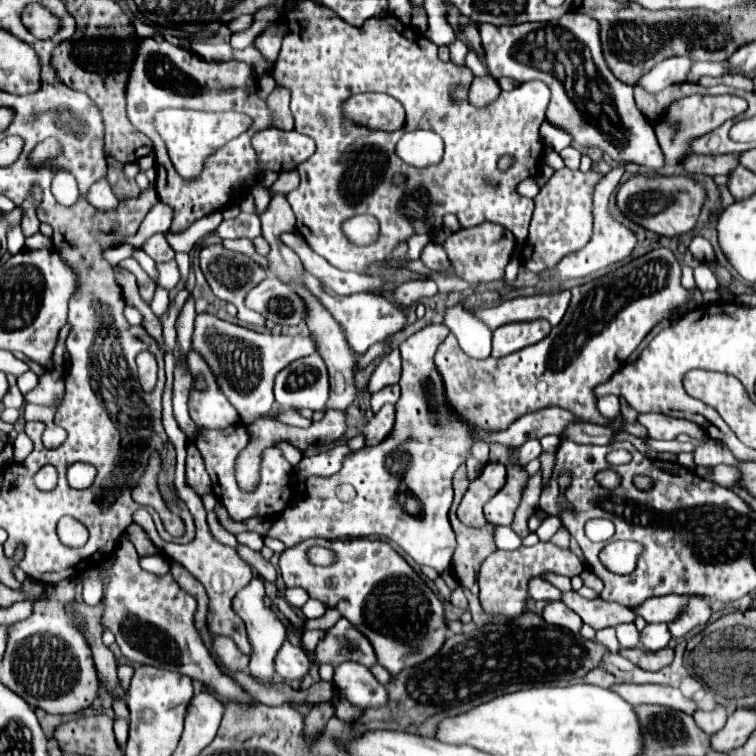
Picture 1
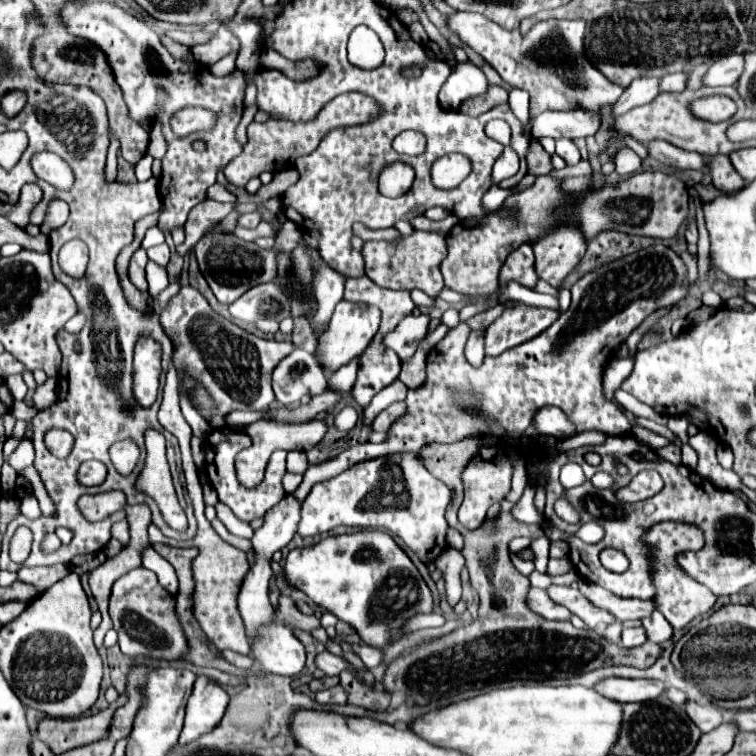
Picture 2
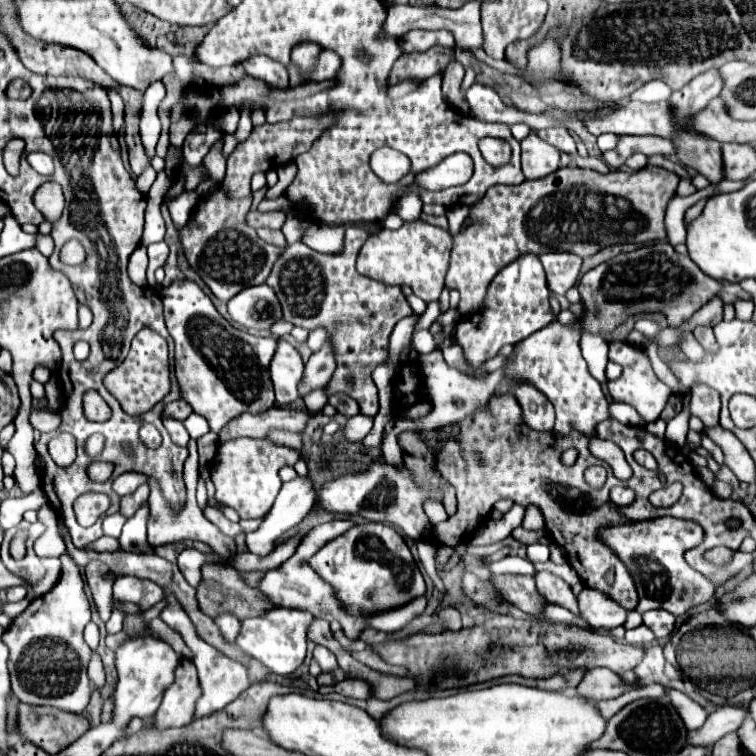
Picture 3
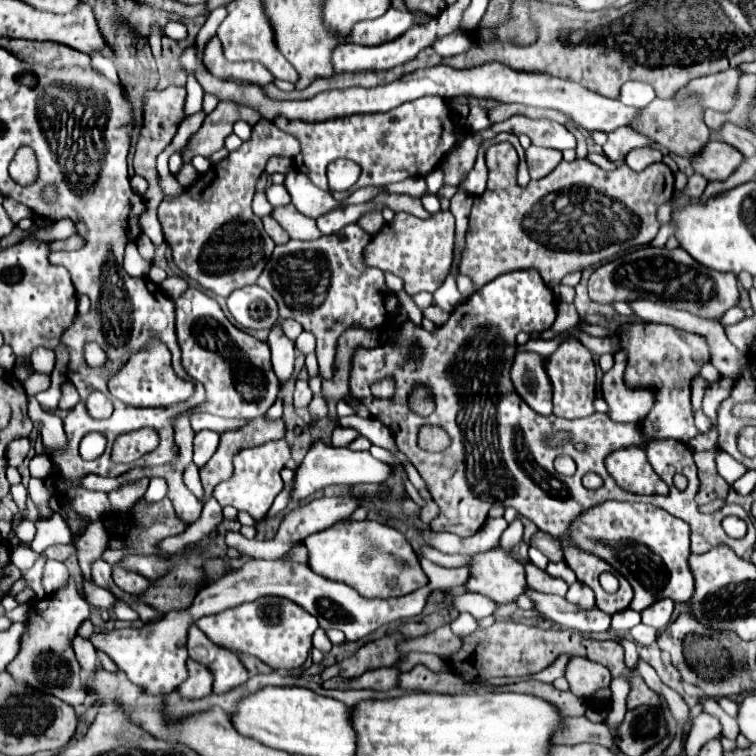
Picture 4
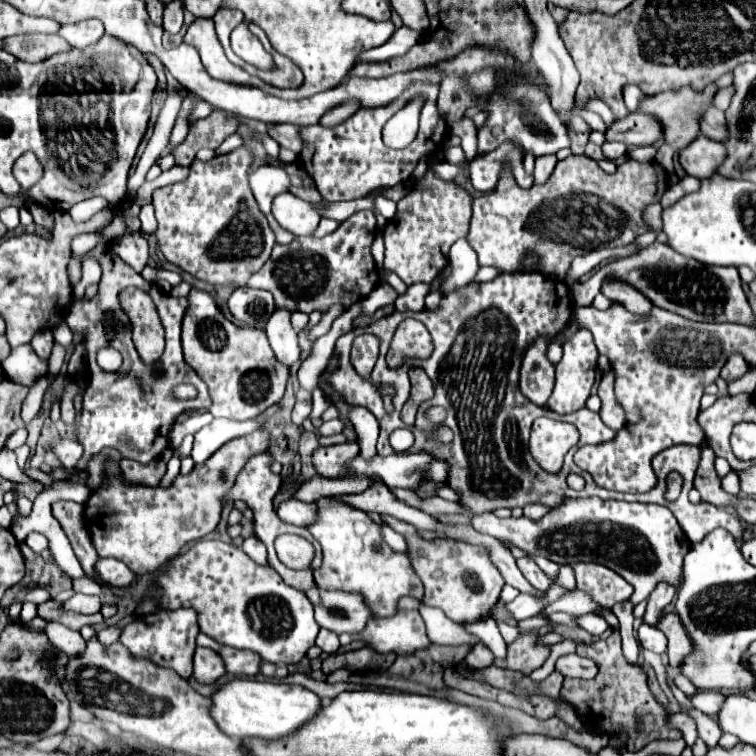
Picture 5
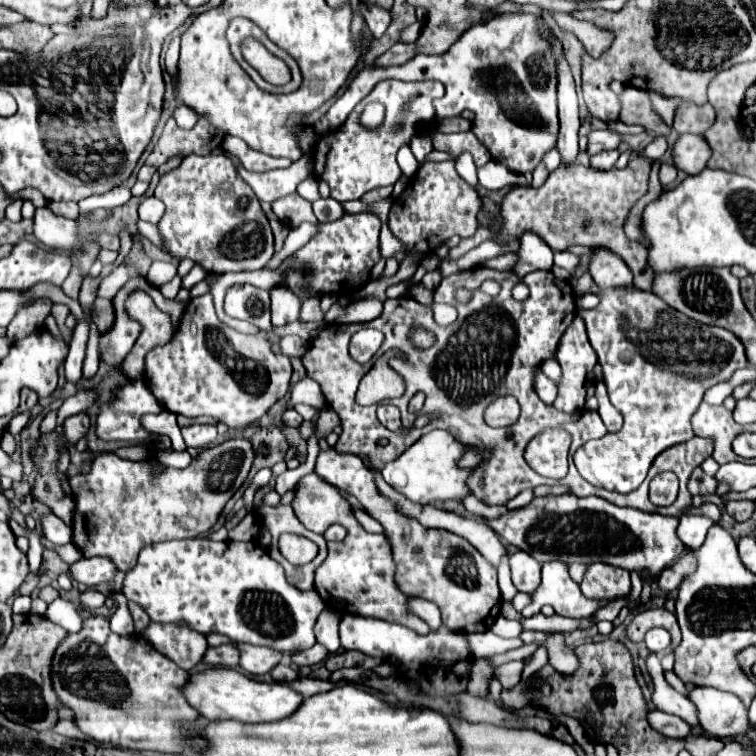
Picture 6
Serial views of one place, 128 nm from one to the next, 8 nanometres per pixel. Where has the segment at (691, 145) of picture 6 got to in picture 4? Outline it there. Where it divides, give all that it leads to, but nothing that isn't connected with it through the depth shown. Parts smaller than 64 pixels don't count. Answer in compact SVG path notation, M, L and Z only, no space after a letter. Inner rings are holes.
M714 138L702 148L702 152L696 152L696 156L690 158L692 170L702 174L708 182L726 180L740 166L740 162L742 154L736 148Z

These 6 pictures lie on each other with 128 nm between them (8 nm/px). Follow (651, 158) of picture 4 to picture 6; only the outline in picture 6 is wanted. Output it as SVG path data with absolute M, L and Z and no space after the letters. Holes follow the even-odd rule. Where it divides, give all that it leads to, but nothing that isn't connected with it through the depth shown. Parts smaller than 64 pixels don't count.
M656 136L656 138L644 148L644 154L650 156L650 158L654 158L654 160L658 160L658 158L666 152L666 148L668 148L666 138L664 138L664 136Z

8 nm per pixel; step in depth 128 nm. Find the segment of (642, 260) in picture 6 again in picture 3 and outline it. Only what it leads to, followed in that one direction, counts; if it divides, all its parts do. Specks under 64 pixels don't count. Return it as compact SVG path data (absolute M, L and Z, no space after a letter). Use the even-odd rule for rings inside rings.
M484 138L480 140L480 152L484 156L484 160L492 166L504 166L510 156L512 156L512 148L506 140L500 140L500 138ZM578 166L558 168L550 176L537 180L524 180L520 185L494 184L476 204L470 207L470 214L463 223L460 234L454 236L454 248L450 258L450 268L446 274L446 286L458 288L460 314L472 314L482 306L486 290L504 266L518 260L524 254L540 256L544 252L572 252L580 258L590 258L600 250L624 244L624 242L650 242L664 240L664 212L668 200L676 194L678 176L670 170L658 166L646 166L638 172L614 170L600 174L594 170L584 170Z

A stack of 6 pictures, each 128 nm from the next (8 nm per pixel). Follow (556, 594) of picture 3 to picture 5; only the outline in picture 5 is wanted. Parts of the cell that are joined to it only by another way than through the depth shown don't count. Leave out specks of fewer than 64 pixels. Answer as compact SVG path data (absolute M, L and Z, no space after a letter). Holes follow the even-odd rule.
M522 556L516 560L520 572L524 574L524 578L538 590L548 590L550 586L550 578L542 572L538 565L534 562L530 556ZM562 566L562 568L560 568L558 584L562 584L564 588L570 588L570 590L576 588L576 578L574 578L574 572L572 572L570 566Z

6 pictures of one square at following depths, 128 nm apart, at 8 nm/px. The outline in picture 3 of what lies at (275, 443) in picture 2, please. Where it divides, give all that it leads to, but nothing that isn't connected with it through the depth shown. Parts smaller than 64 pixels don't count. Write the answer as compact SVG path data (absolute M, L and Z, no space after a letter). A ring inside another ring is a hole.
M272 430L268 438L270 438L272 442L276 442L276 444L282 444L282 446L290 446L290 448L296 448L296 450L302 448L302 434L292 434L292 432L278 432L278 430Z

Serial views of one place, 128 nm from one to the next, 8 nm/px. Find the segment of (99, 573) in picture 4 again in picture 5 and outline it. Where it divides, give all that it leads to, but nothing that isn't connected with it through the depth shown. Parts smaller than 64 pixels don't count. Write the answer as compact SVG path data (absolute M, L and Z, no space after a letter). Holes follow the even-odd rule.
M56 502L56 504L52 504L52 514L62 524L80 566L84 568L84 572L88 576L94 578L92 570L94 570L96 560L98 560L98 554L90 542L88 532L84 530L84 522L82 522L84 510L82 508L84 506L78 502Z

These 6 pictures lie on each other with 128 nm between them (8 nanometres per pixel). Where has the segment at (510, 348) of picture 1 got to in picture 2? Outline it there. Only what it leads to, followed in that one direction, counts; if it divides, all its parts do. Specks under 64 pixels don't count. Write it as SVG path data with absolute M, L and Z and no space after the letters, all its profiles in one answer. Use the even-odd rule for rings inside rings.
M514 302L514 306L506 306L502 316L492 322L484 332L484 346L488 354L502 354L516 344L528 342L540 332L544 332L560 314L550 308L526 306L522 302Z

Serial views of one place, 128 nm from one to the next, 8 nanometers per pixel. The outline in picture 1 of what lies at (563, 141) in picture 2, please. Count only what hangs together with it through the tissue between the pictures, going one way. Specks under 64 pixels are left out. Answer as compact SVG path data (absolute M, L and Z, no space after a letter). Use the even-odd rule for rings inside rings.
M568 146L568 148L564 148L564 150L560 152L560 156L562 156L564 164L566 164L570 170L576 170L576 168L580 166L580 152L578 152L576 148Z

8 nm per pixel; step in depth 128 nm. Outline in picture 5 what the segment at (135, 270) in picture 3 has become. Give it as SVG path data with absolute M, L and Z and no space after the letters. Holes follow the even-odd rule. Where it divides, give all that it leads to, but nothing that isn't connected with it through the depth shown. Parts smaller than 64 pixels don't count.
M140 232L124 234L122 238L112 240L110 250L116 256L120 256L128 266L132 266L136 272L140 272L148 262L148 242Z

